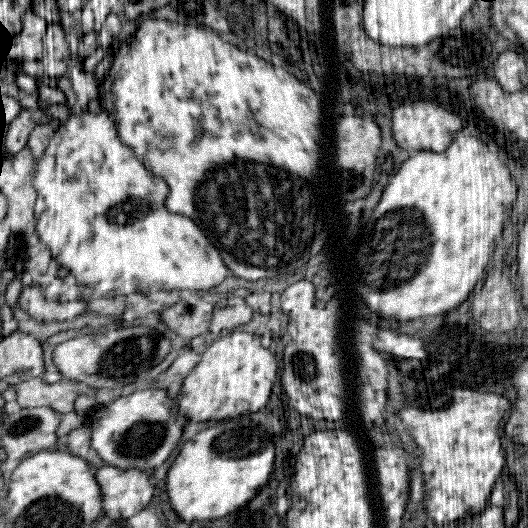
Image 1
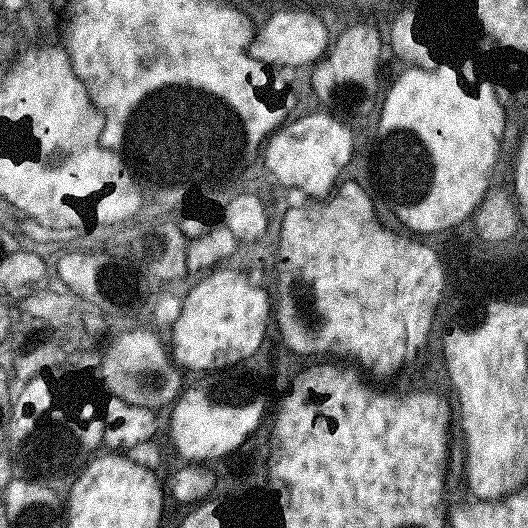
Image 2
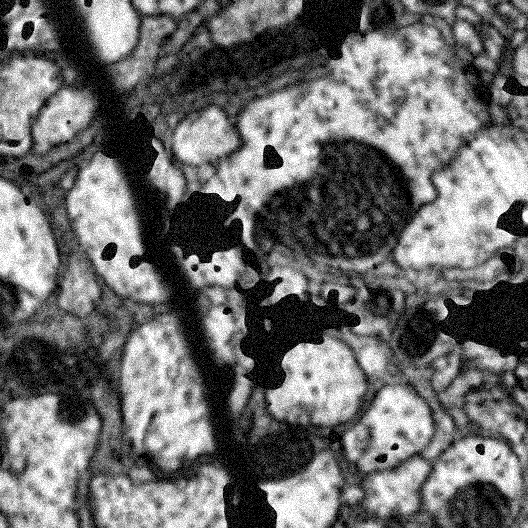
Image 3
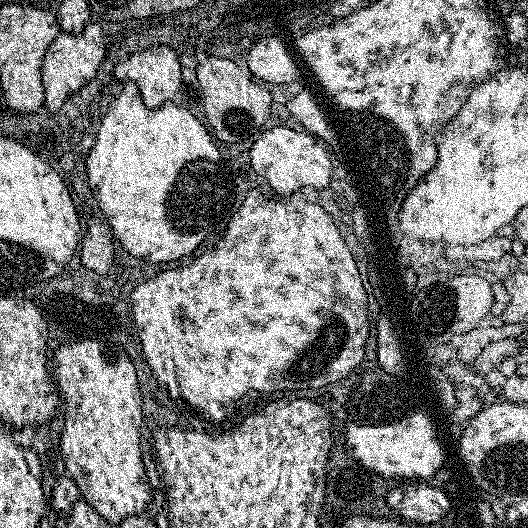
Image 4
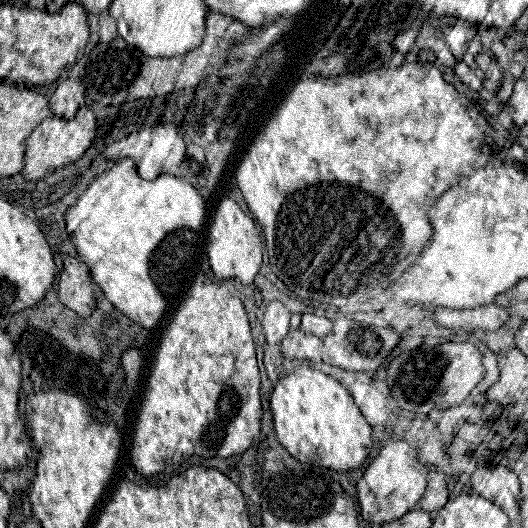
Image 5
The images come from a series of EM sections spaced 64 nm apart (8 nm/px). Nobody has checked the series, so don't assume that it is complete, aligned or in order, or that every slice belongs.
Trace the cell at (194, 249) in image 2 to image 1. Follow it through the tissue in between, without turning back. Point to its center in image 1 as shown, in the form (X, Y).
(227, 318)

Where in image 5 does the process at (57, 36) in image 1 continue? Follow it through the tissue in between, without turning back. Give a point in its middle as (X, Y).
(521, 106)

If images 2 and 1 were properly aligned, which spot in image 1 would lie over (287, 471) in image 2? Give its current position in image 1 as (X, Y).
(311, 526)

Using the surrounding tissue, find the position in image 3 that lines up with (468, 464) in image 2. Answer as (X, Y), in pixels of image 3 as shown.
(73, 520)

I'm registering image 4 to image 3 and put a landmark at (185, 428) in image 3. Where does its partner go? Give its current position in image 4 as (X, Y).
(210, 374)

